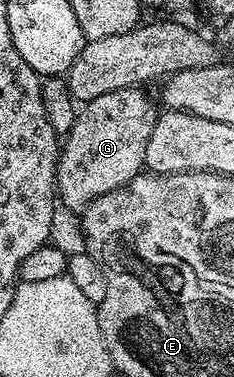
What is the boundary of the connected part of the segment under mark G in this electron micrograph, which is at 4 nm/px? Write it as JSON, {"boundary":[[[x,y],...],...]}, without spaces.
{"boundary":[[[129,87],[128,89],[116,89],[112,93],[103,93],[101,97],[89,100],[85,104],[84,109],[81,108],[77,112],[75,117],[75,124],[72,125],[72,129],[64,136],[64,142],[60,147],[60,154],[58,156],[58,178],[56,180],[56,195],[66,207],[78,207],[77,209],[85,209],[89,203],[96,197],[104,197],[104,193],[112,193],[116,189],[123,187],[125,183],[131,183],[137,175],[143,174],[145,168],[145,149],[148,146],[148,141],[152,137],[152,131],[154,130],[157,119],[160,114],[160,107],[157,102],[155,104],[148,96],[145,95],[145,90],[137,87]]]}

